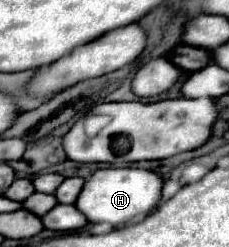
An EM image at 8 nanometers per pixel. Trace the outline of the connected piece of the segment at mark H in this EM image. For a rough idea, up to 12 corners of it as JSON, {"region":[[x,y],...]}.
{"region":[[98,169],[76,207],[90,223],[122,227],[162,199],[146,169]]}

